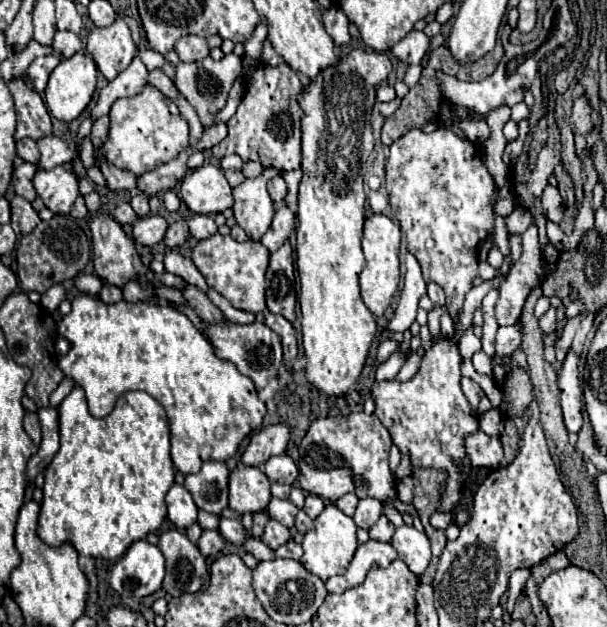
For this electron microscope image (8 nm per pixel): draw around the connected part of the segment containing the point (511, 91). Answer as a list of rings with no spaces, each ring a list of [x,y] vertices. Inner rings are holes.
[[[506,24],[502,28],[502,34],[500,34],[500,40],[504,42],[504,60],[498,64],[498,68],[492,76],[488,76],[480,82],[462,82],[462,80],[456,80],[454,76],[446,76],[446,74],[438,72],[438,82],[440,82],[442,94],[446,98],[450,98],[456,106],[466,108],[468,112],[472,112],[478,118],[486,118],[494,108],[514,106],[514,104],[522,102],[524,88],[530,86],[532,78],[538,72],[538,62],[546,54],[544,48],[550,48],[550,46],[544,46],[544,40],[540,40],[540,42],[536,40],[536,48],[534,46],[514,46],[514,44],[510,44],[510,32],[512,32],[512,28]]]

